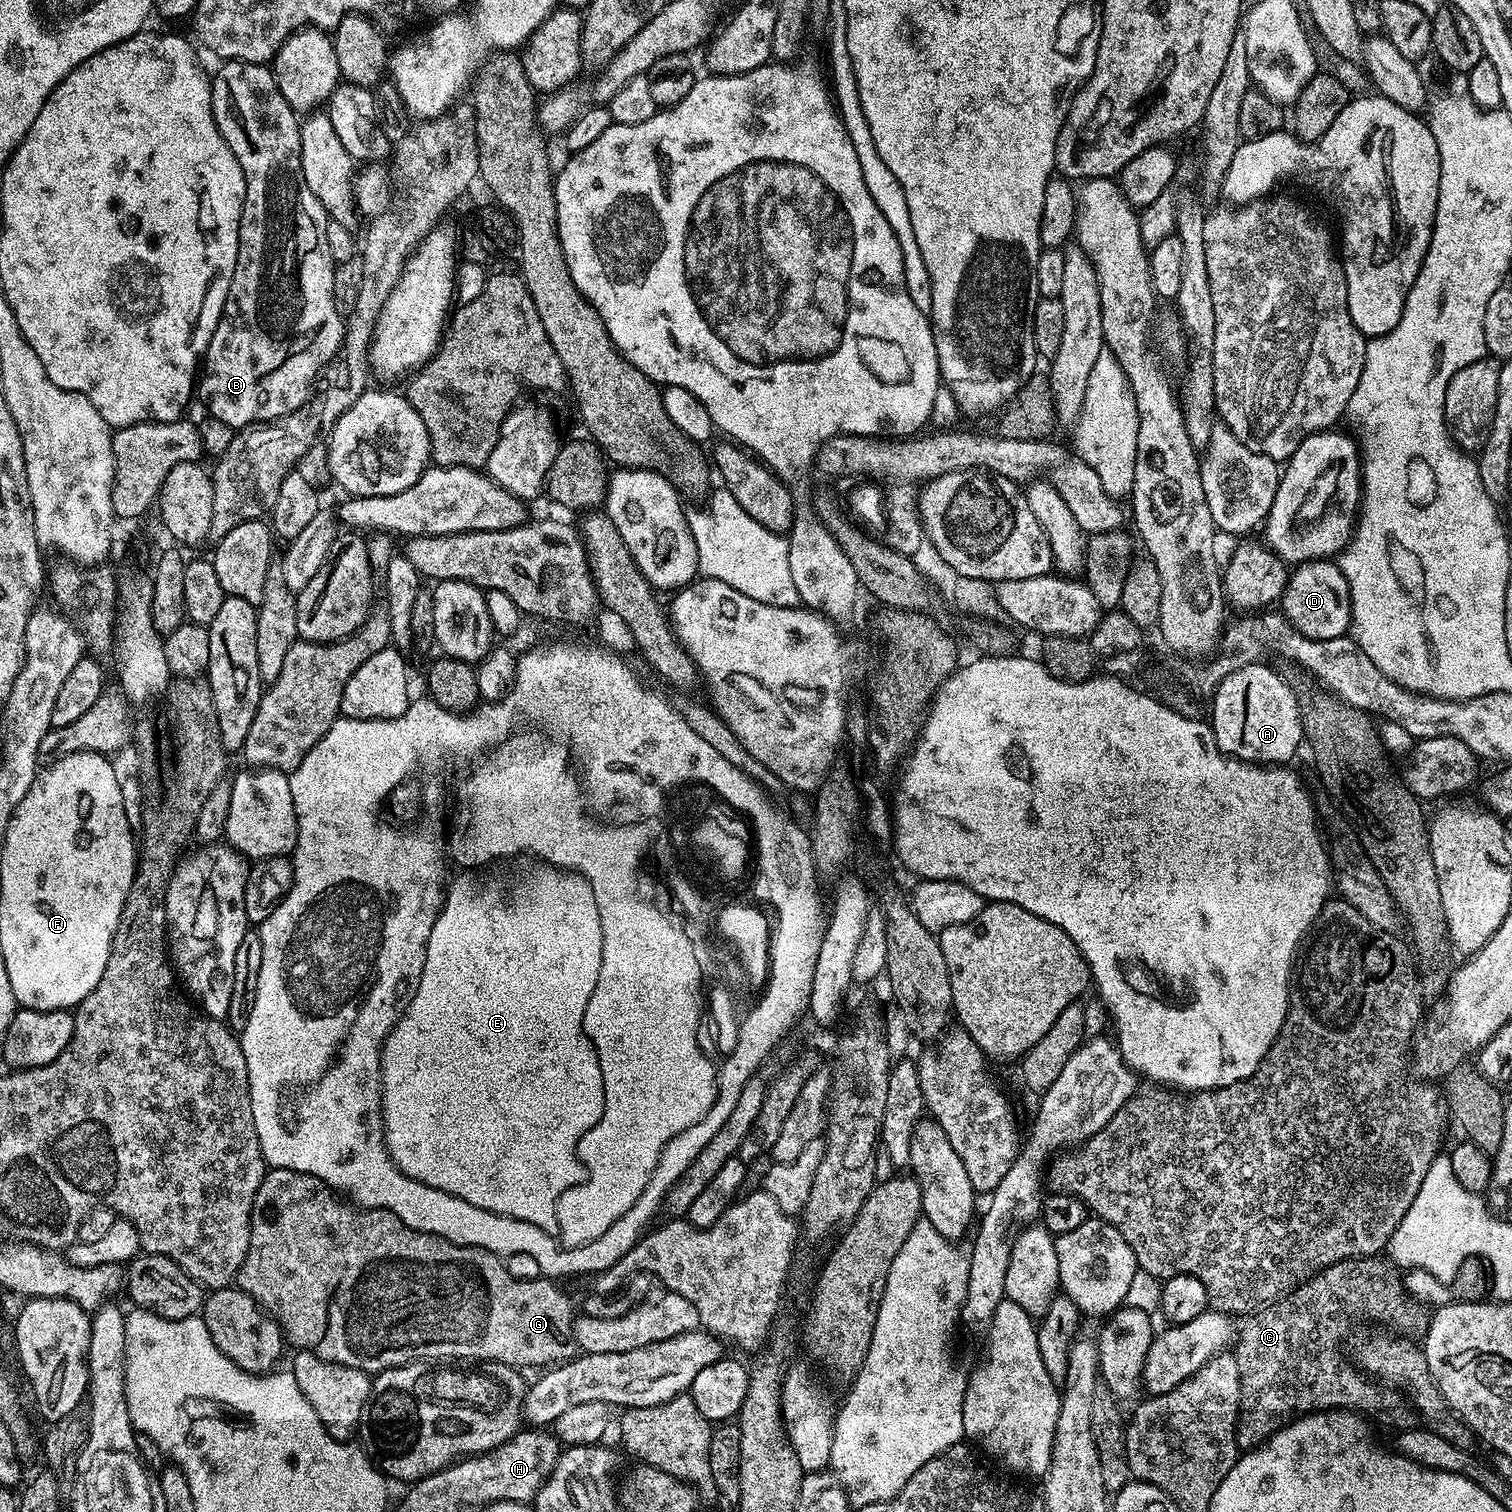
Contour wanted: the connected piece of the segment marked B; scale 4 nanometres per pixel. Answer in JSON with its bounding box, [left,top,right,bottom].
[198,60,346,430]

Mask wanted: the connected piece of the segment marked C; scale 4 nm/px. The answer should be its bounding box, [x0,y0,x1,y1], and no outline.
[1234,1255,1418,1449]

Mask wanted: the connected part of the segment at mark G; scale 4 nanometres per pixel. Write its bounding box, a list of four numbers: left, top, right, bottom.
[239,1167,577,1374]

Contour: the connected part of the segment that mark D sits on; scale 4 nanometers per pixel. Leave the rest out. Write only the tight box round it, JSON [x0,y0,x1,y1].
[1278,558,1352,640]

